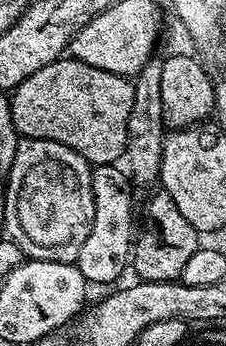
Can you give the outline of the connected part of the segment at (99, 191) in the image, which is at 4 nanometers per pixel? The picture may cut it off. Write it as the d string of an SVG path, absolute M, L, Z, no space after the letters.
M121 165L94 166L90 175L96 216L92 216L92 232L88 232L88 240L84 240L84 245L80 248L76 265L86 277L87 283L99 282L100 285L106 286L128 270L128 263L132 258L132 235L136 230L132 206L135 191L132 189L129 173Z

